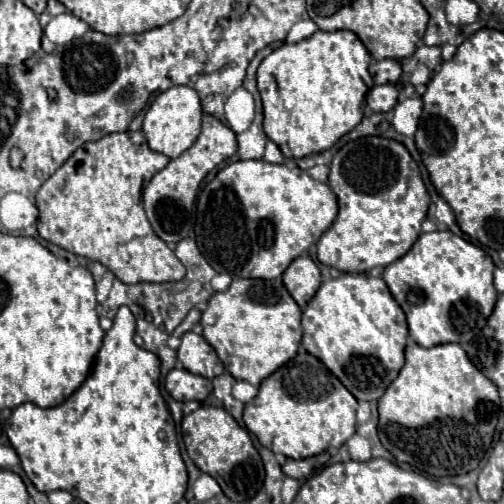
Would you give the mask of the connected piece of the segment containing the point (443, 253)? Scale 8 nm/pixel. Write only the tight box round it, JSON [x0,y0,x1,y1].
[382,231,498,347]

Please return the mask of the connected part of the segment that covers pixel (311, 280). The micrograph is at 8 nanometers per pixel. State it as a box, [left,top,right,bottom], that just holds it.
[282,255,320,309]

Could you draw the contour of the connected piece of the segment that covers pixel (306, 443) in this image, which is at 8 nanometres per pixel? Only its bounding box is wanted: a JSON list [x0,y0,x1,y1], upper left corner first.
[244,347,358,459]

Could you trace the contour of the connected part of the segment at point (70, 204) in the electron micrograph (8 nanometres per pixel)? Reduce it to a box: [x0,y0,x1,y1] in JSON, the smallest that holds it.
[36,131,184,283]

